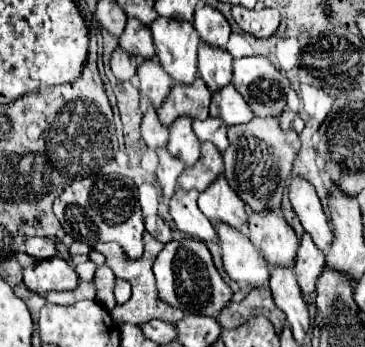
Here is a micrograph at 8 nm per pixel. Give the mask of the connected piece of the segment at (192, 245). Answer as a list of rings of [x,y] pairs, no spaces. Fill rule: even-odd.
[[[200,239],[170,241],[154,261],[154,275],[158,299],[182,309],[186,315],[216,317],[232,299],[232,289],[220,277],[206,243]]]

